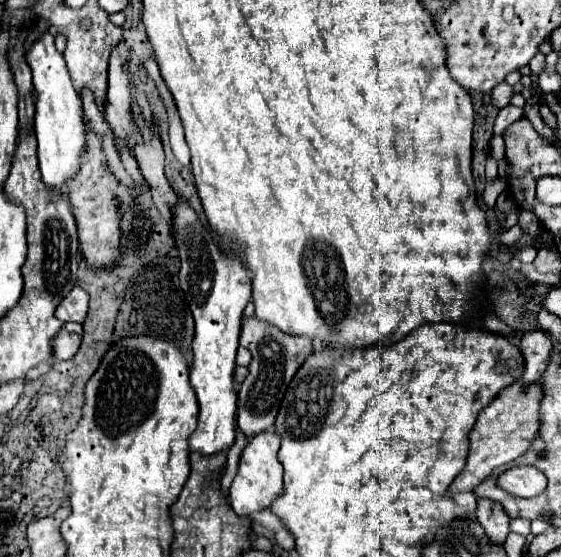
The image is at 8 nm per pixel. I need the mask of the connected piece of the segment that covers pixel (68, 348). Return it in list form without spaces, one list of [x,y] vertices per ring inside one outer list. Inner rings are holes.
[[[66,323],[52,343],[54,357],[56,359],[72,359],[80,347],[80,341],[82,341],[82,325]]]

